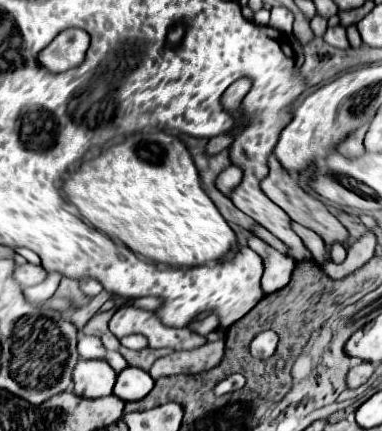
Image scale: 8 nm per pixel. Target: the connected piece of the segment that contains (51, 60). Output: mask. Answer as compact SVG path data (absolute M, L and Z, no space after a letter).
M81 29L61 31L41 53L39 65L51 73L63 73L77 67L89 47L89 35Z

